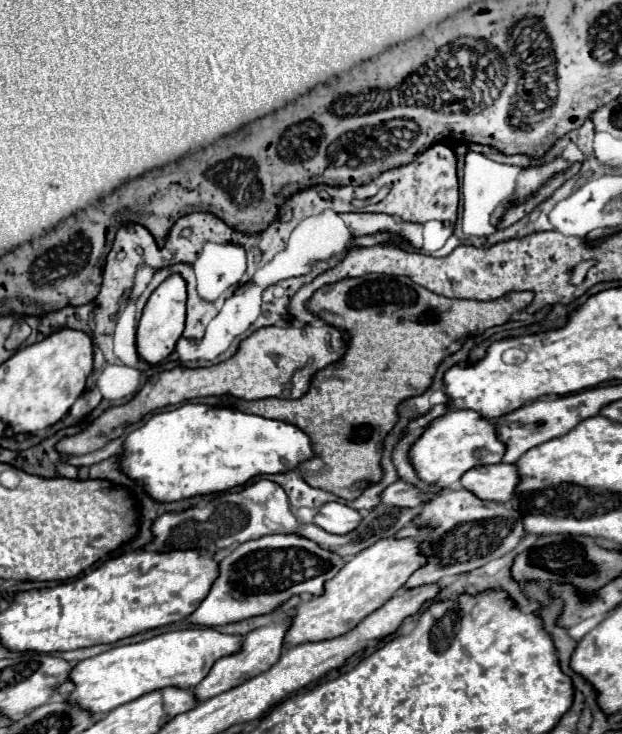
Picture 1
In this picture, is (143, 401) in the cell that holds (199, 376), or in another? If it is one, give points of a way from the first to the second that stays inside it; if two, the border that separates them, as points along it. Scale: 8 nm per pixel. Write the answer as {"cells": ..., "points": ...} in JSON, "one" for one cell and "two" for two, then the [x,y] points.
{"cells":"one","points":[[185,376]]}

